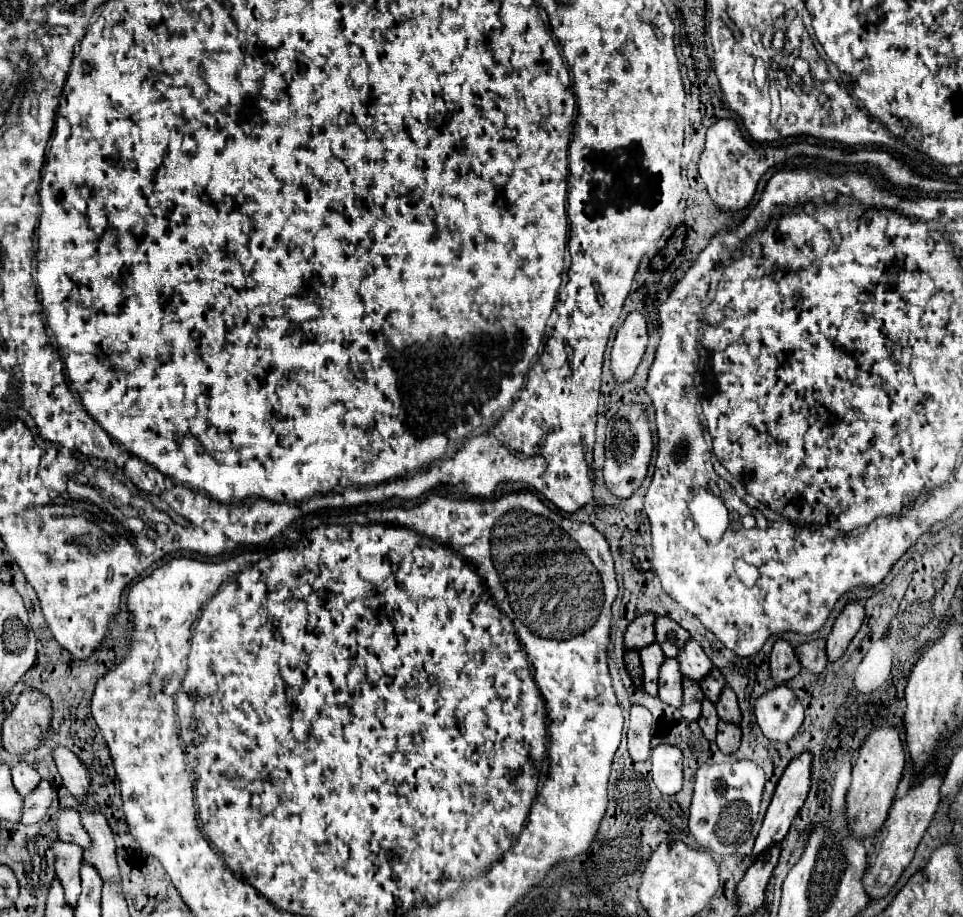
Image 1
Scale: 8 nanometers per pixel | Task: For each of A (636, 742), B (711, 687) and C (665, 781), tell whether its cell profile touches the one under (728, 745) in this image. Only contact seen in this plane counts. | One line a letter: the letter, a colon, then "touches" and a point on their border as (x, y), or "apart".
A: apart
B: apart
C: apart

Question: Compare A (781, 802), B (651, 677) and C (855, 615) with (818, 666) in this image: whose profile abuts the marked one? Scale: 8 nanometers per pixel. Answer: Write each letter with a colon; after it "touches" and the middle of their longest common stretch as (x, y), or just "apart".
A: apart
B: apart
C: touches (826, 652)

